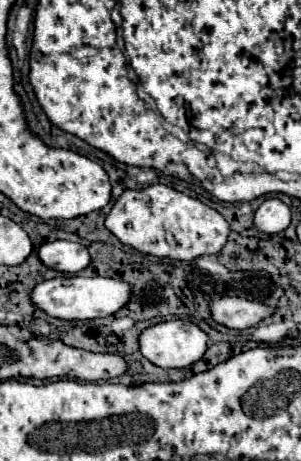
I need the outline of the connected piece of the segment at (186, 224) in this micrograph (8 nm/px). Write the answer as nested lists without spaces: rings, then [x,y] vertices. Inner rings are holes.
[[[151,185],[139,191],[125,191],[105,219],[105,227],[123,243],[141,253],[193,261],[223,249],[229,237],[229,223],[221,213],[199,199],[187,197],[167,185]]]

